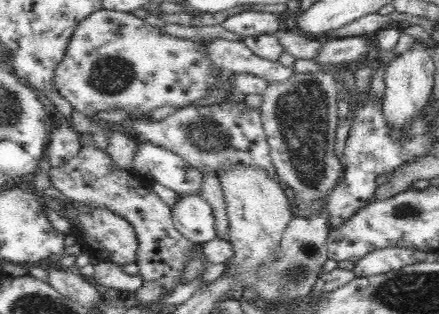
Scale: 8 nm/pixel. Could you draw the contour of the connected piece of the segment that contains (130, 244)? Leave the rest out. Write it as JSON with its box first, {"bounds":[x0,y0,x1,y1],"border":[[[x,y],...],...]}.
{"bounds":[61,200,139,265],"border":[[[72,200],[68,206],[70,207],[67,208],[66,203],[62,203],[61,210],[63,210],[63,216],[73,222],[70,234],[72,241],[79,243],[93,261],[115,262],[119,265],[135,262],[139,242],[135,228],[128,219],[124,219],[120,213],[110,209],[90,207]]]}

